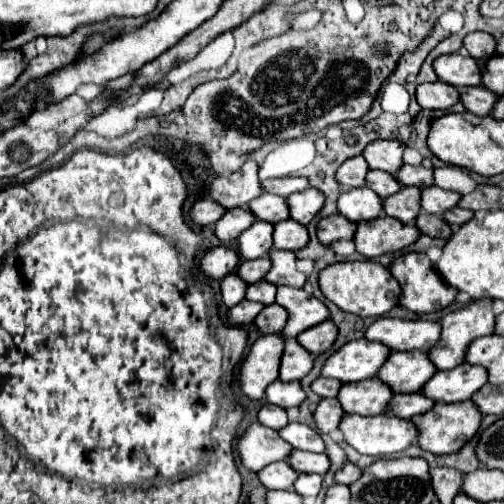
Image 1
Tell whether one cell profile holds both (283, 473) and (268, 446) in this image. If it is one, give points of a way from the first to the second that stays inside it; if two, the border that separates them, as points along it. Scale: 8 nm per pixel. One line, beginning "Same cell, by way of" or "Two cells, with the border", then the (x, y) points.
Two cells, with the border (258, 473), (260, 470), (262, 470), (262, 468), (268, 467), (268, 464), (273, 464), (274, 462), (281, 462), (284, 460), (289, 461)

